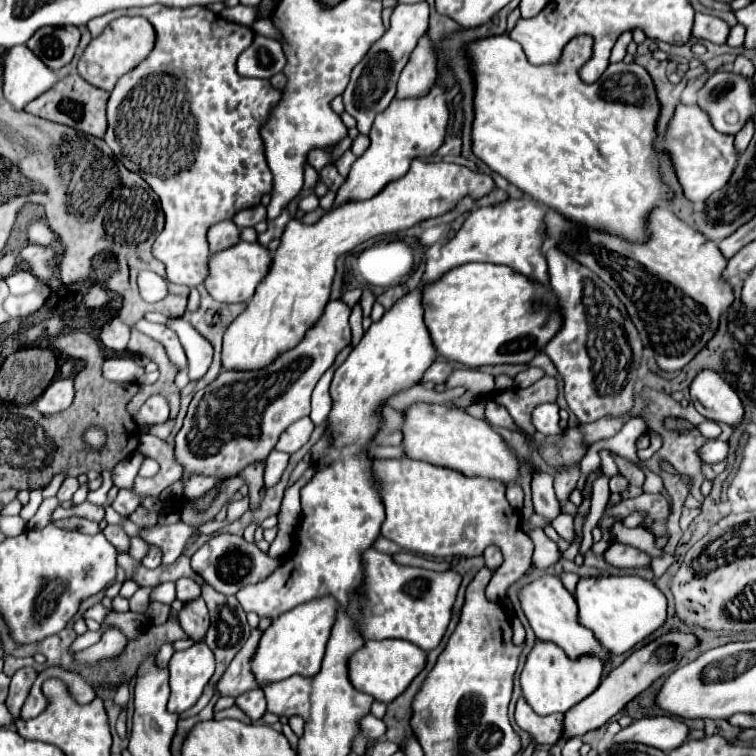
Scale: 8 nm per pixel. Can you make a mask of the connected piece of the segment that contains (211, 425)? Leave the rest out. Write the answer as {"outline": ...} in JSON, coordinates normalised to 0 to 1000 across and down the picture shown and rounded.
{"outline":[[[451,396],[435,398],[425,427],[419,427],[414,433],[414,438],[409,438],[409,443],[403,443],[401,454],[396,454],[390,459],[390,464],[380,464],[377,470],[372,470],[372,475],[366,475],[366,480],[358,480],[356,485],[351,485],[345,491],[324,491],[324,493],[292,491],[282,507],[263,515],[255,522],[245,560],[231,578],[231,604],[245,618],[245,626],[261,623],[266,628],[311,631],[329,612],[353,607],[353,602],[366,589],[372,573],[385,560],[401,554],[401,552],[409,552],[411,520],[414,520],[422,499],[440,483],[446,467],[464,454],[462,417],[464,417],[464,406],[456,398],[451,398]]]}

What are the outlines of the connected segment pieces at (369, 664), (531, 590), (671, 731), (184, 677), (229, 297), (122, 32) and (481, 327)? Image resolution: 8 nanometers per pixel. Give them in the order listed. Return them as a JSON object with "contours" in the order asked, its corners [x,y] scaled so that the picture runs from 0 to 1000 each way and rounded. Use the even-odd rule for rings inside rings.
{"contours":[[[[530,845],[485,848],[483,856],[467,864],[462,872],[462,898],[472,914],[485,917],[499,927],[517,930],[562,885],[562,877],[565,877],[565,864],[541,848]]],[[[731,761],[713,763],[710,769],[705,769],[689,779],[687,792],[689,792],[689,803],[692,803],[692,808],[694,808],[694,813],[697,813],[697,819],[700,819],[713,848],[734,851],[737,856],[742,856],[747,861],[747,866],[753,866],[753,872],[766,872],[766,869],[782,866],[782,869],[795,872],[798,880],[808,877],[811,866],[806,864],[806,858],[800,858],[795,853],[795,848],[787,843],[787,837],[779,829],[766,824],[763,795],[745,776],[739,763],[731,763]]],[[[851,948],[845,954],[837,954],[832,962],[821,964],[811,983],[851,983],[866,991],[874,991],[885,996],[888,991],[896,991],[909,978],[909,962],[901,954],[893,954],[888,948]]],[[[266,848],[245,861],[229,864],[224,874],[224,906],[226,922],[221,938],[226,943],[242,943],[266,922],[269,909],[284,888],[282,861]]],[[[319,319],[313,327],[303,327],[287,337],[279,337],[276,351],[276,366],[271,369],[274,385],[282,390],[282,396],[295,401],[319,401],[329,398],[340,382],[340,377],[353,366],[356,351],[358,351],[358,335],[345,321],[327,321]]],[[[157,22],[149,30],[144,30],[142,38],[128,52],[118,57],[118,62],[104,78],[102,89],[104,99],[131,118],[149,120],[149,115],[165,97],[176,94],[176,89],[181,89],[189,78],[194,78],[192,73],[202,67],[202,60],[205,60],[205,38],[192,22]]],[[[618,348],[597,356],[589,366],[583,366],[583,372],[562,380],[562,427],[578,459],[578,467],[591,472],[594,478],[604,478],[618,485],[700,480],[724,459],[724,454],[742,438],[745,430],[742,419],[729,419],[734,401],[726,401],[721,393],[734,393],[729,380],[710,374],[676,353]]]]}

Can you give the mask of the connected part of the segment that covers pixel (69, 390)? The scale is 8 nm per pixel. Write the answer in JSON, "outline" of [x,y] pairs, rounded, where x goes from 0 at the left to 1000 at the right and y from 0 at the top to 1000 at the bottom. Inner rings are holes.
{"outline":[[[73,501],[62,517],[46,530],[46,541],[54,544],[57,549],[70,549],[81,546],[94,538],[99,525],[97,515],[97,501]]]}

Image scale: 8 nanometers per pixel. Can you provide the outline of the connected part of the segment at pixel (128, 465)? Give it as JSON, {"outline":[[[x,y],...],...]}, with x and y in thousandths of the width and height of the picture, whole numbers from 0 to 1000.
{"outline":[[[171,602],[168,607],[163,607],[160,612],[152,615],[149,620],[149,639],[152,644],[157,647],[176,647],[176,636],[184,626],[184,618],[189,612],[189,604],[187,602]]]}

